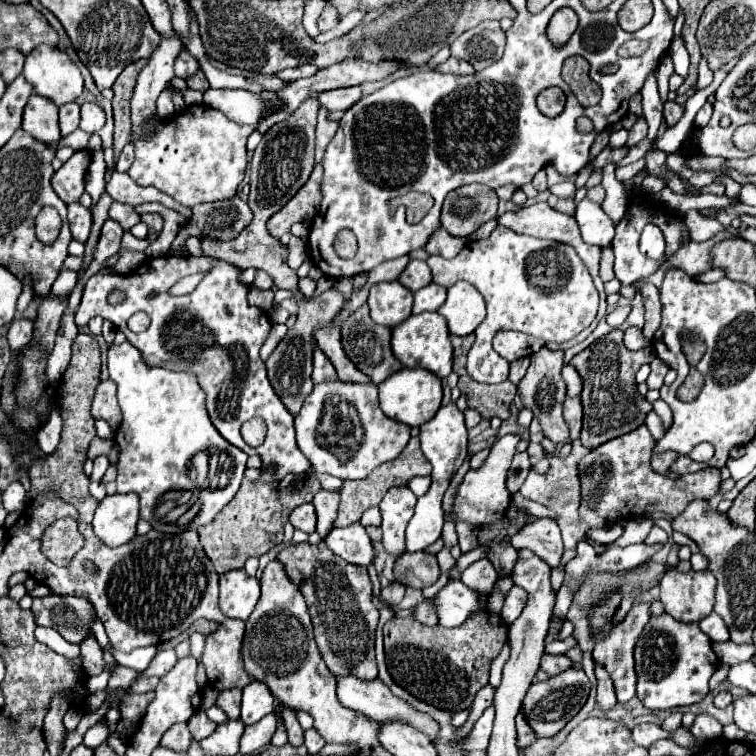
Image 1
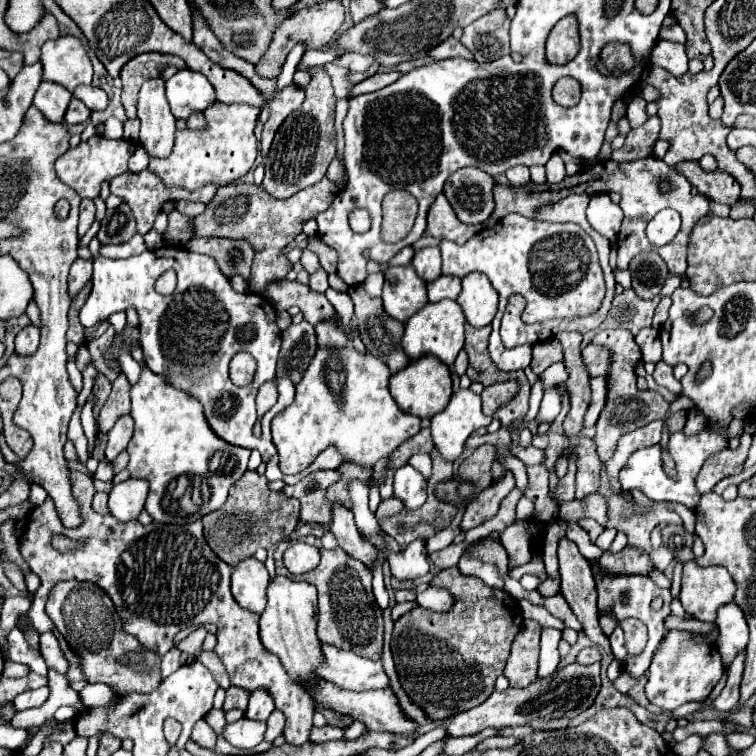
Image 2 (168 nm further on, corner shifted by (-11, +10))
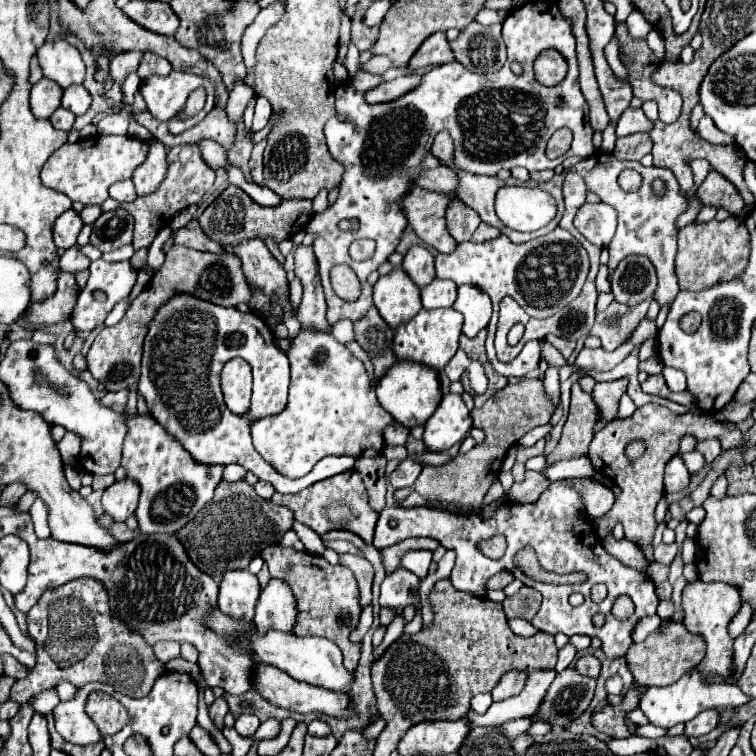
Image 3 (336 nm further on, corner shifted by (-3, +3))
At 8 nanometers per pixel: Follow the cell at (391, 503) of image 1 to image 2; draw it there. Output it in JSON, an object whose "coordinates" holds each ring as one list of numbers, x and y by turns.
{"coordinates":[[410,464,398,468,394,476,394,496,412,510,420,508,420,504,426,500,426,478]]}

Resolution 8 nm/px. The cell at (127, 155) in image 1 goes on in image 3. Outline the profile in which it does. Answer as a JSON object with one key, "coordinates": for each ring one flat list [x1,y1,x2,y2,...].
{"coordinates":[[124,179,124,181,118,181,110,187,110,197,116,199,116,201,130,201,130,199,136,199,136,191,134,191,134,183,132,179]]}

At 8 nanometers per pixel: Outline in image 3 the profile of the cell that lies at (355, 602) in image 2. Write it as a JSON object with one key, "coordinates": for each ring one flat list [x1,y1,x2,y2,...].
{"coordinates":[[270,545,260,553,260,557,266,561,270,575,288,583,292,593,296,595,300,611,296,621,296,635,298,637,318,635,334,641,344,653,344,665,348,667,348,671,354,671,360,661,362,643,352,643,350,633,358,627,362,609,360,609,360,589,356,587,352,571,340,565,330,565,322,555,296,551,294,547]]}

